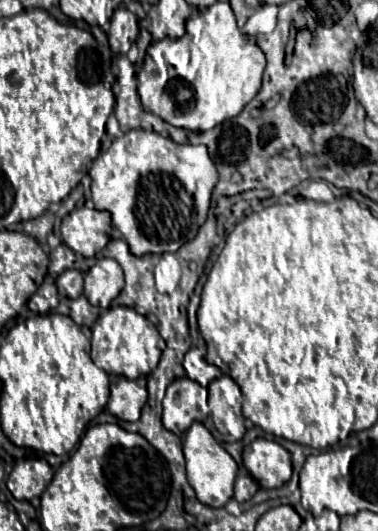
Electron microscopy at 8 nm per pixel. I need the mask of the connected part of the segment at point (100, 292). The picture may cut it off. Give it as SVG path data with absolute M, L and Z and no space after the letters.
M98 259L94 267L90 267L84 275L84 295L92 305L100 309L106 309L112 299L118 297L122 285L124 273L114 259Z

